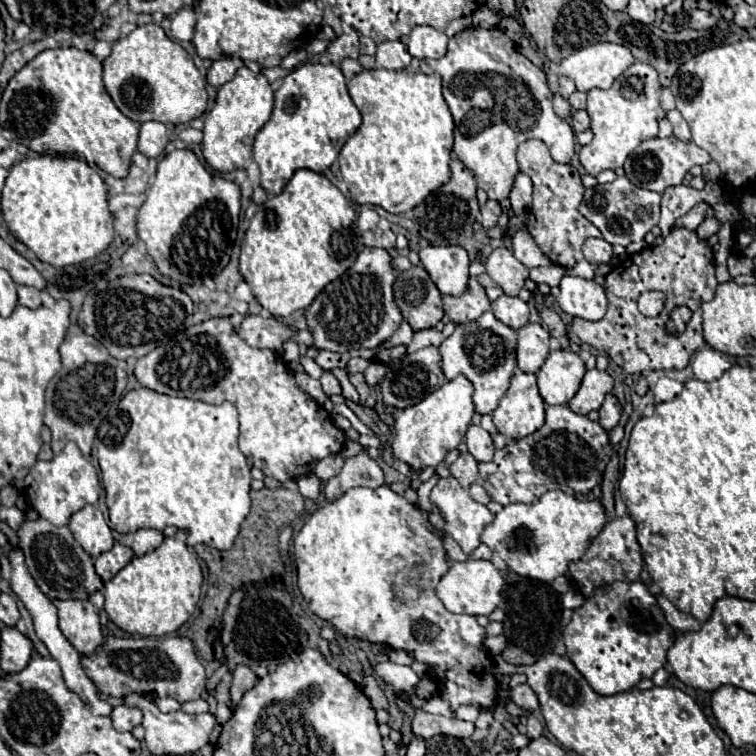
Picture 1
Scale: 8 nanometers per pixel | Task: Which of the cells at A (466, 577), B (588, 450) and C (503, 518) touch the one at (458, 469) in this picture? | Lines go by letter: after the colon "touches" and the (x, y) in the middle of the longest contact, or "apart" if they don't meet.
A: apart
B: touches (477, 472)
C: apart

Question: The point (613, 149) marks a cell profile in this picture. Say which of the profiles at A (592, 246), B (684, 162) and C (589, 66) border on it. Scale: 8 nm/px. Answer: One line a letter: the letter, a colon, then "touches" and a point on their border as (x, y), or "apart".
A: apart
B: touches (636, 148)
C: touches (614, 79)

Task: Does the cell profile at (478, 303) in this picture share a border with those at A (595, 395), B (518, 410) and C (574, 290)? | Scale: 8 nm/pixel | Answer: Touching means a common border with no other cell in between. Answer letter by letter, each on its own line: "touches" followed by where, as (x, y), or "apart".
A: apart
B: apart
C: apart

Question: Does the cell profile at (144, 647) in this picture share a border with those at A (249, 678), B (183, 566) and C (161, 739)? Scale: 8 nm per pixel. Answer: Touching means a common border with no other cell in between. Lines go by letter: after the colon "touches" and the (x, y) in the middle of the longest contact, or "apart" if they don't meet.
A: apart
B: touches (154, 637)
C: touches (138, 692)

